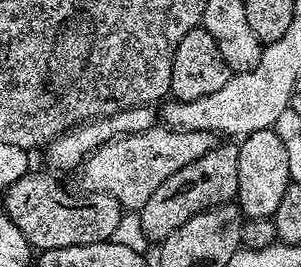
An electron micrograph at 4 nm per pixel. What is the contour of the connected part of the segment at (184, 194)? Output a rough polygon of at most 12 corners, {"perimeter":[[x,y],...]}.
{"perimeter":[[218,142],[167,177],[139,212],[160,241],[236,200],[239,146]]}

